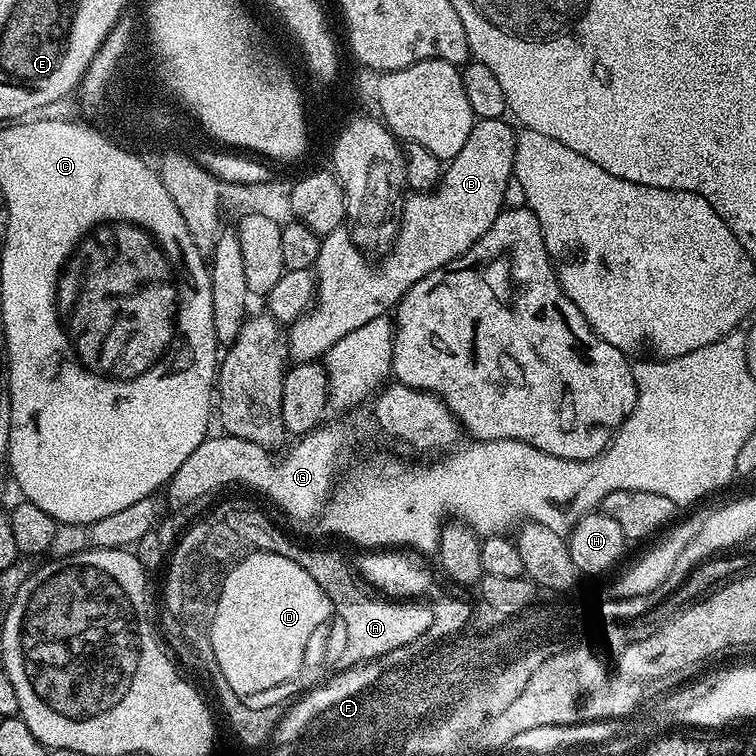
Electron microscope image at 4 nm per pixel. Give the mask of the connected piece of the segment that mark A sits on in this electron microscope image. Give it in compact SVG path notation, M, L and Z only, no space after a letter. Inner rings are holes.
M242 508L236 512L228 512L226 519L242 527L249 543L266 549L276 549L291 561L302 566L306 574L322 586L326 598L330 598L335 619L344 627L344 649L340 652L341 669L352 668L375 660L408 642L421 637L430 629L433 618L432 609L424 602L401 602L389 600L365 586L359 575L336 552L327 552L324 548L303 548L295 544L270 517L264 512ZM349 568L349 569L348 569Z

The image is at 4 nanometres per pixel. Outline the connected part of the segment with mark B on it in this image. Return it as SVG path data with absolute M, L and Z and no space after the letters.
M507 119L476 120L470 130L470 138L466 138L466 146L458 150L454 159L447 161L440 177L440 183L431 192L412 192L402 200L402 216L400 233L395 233L390 247L383 253L381 264L371 264L362 251L361 245L354 239L347 227L341 226L326 233L320 242L318 262L315 266L318 281L318 295L311 308L298 317L286 328L286 347L288 355L295 363L311 364L327 357L330 346L350 334L350 330L358 330L358 326L366 326L366 322L374 322L374 318L388 316L400 303L400 299L426 274L453 264L459 256L464 256L490 226L494 226L494 218L504 211L506 186L514 178L516 171L516 133L515 127L507 124Z

